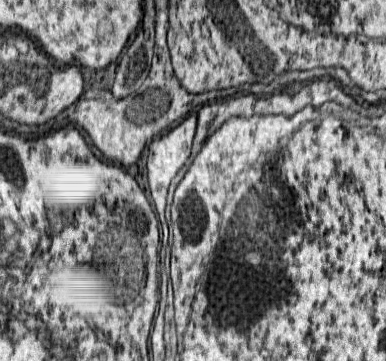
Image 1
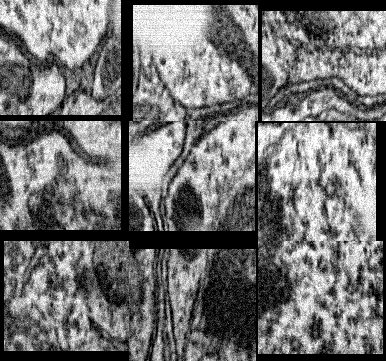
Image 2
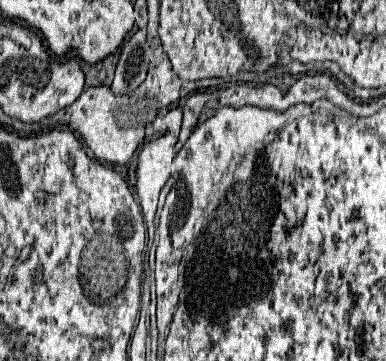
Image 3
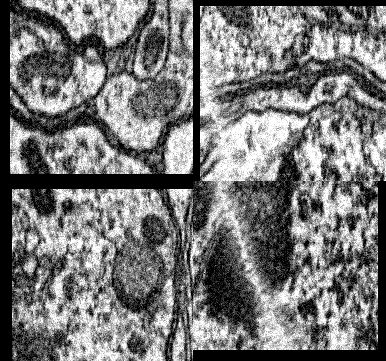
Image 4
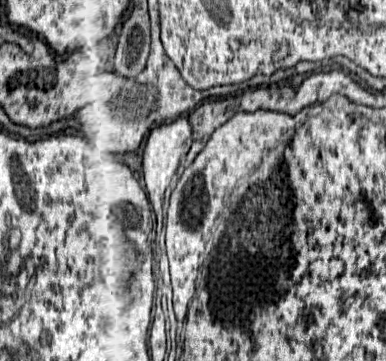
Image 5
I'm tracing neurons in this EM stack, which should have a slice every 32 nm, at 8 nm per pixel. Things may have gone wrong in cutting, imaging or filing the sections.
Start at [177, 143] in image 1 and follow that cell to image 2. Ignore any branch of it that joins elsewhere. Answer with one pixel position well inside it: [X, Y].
[160, 148]

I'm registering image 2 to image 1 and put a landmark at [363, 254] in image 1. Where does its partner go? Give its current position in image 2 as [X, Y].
[358, 253]

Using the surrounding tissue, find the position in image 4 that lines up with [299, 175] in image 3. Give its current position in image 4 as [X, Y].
[325, 175]

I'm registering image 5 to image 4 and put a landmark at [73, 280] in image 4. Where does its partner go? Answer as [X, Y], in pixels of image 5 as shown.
[57, 276]

